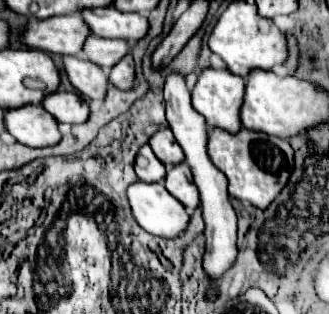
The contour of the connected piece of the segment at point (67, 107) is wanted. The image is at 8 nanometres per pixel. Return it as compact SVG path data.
M55 91L47 93L41 101L41 105L59 121L59 123L83 123L89 117L89 107L79 97L79 93L65 93L65 91Z

